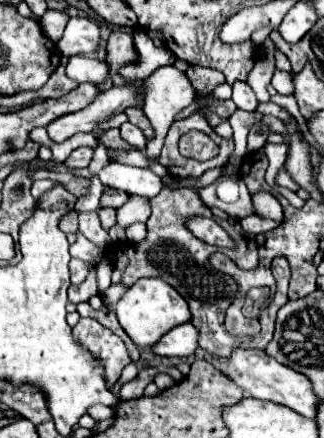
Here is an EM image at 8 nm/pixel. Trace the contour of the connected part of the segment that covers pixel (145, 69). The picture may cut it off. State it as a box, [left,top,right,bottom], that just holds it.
[119,30,175,82]

